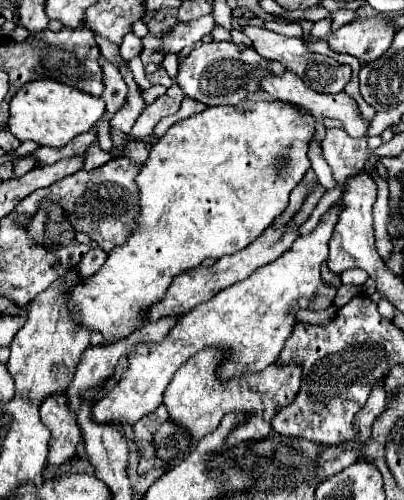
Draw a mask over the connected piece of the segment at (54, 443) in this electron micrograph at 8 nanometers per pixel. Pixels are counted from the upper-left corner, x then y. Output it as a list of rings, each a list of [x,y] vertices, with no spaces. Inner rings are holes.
[[[55,393],[43,399],[39,415],[45,427],[51,431],[49,465],[61,465],[75,455],[77,445],[83,441],[77,417],[67,407],[67,393]]]

